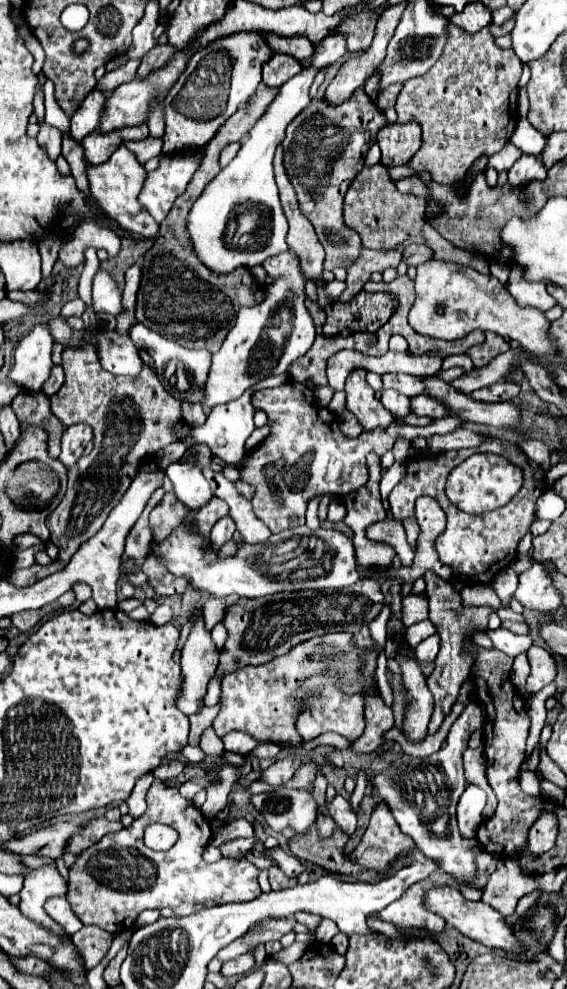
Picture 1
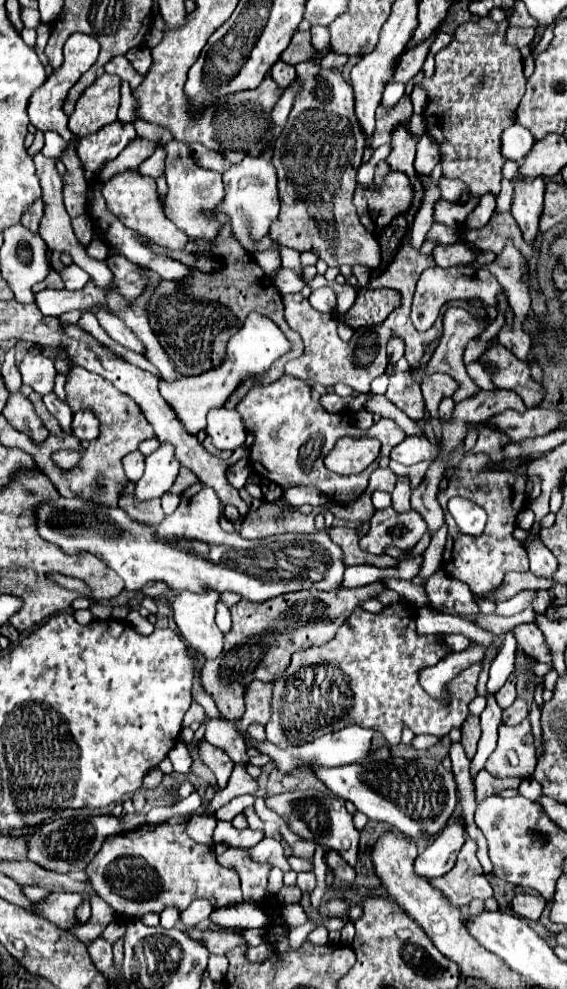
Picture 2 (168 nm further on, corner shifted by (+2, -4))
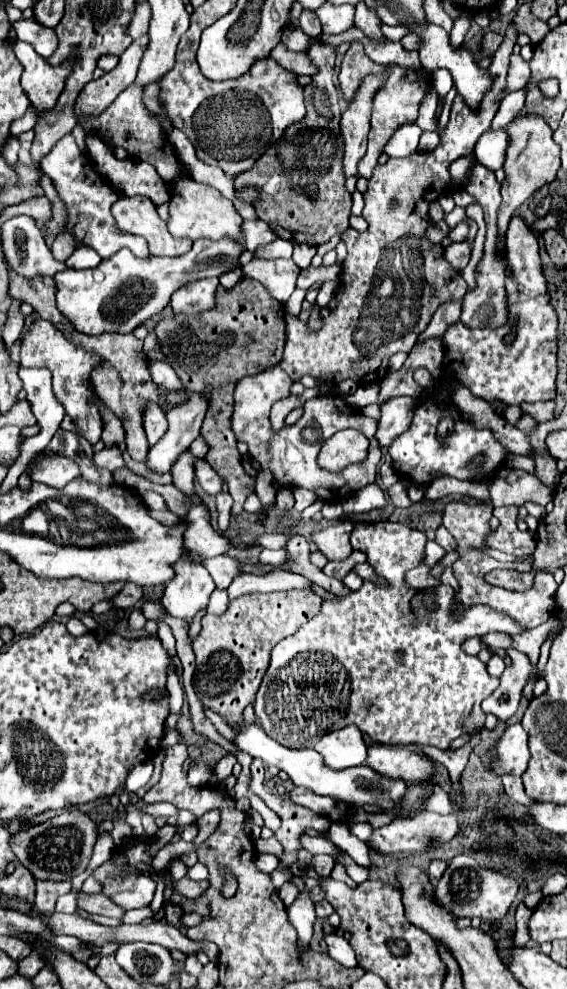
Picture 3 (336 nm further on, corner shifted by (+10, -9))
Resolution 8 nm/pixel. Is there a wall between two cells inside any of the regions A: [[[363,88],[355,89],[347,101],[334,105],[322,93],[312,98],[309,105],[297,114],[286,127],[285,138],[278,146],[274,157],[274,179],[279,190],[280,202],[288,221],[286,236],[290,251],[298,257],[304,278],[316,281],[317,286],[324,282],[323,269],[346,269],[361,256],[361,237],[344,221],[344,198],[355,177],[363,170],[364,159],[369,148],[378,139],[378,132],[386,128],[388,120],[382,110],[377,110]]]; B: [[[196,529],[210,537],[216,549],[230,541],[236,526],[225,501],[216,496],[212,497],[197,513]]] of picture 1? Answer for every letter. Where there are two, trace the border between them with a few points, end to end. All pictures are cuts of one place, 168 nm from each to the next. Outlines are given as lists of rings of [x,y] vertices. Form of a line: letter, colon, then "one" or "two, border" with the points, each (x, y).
A: two, border (280, 145), (282, 165), (294, 190), (298, 209), (312, 225), (324, 251), (324, 267)
B: two, border (229, 514), (224, 514), (212, 525), (209, 536)

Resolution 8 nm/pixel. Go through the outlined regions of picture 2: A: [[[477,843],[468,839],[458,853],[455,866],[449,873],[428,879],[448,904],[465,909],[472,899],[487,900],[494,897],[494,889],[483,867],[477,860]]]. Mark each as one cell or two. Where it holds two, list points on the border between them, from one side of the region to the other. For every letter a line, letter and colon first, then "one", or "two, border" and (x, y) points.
A: one

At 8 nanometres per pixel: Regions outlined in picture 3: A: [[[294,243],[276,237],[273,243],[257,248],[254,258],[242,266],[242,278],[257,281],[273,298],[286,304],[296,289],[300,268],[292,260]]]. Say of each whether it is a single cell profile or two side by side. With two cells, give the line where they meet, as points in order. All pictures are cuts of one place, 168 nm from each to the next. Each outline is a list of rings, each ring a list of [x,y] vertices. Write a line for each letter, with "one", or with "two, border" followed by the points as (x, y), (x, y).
A: two, border (255, 256), (273, 258), (291, 259)

